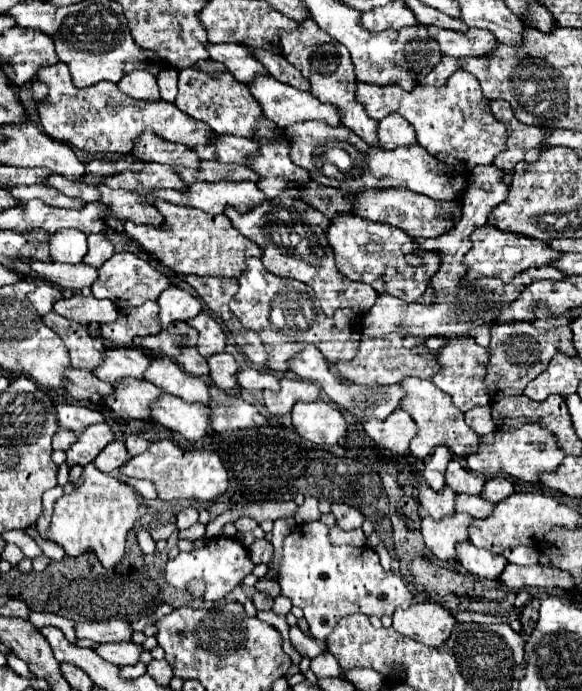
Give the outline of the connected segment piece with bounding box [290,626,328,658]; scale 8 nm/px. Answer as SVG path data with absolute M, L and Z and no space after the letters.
M292 626L290 628L290 640L294 644L294 648L300 652L300 654L306 654L308 658L314 658L322 652L326 652L326 642L320 642L316 638L308 638L304 636L304 632L298 628L298 626Z

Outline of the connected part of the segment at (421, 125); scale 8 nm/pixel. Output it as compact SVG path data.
M464 70L452 74L440 88L416 86L412 92L406 92L400 86L374 86L358 82L356 100L374 120L386 118L388 114L398 114L408 120L416 130L418 144L434 158L450 166L464 164L470 172L478 164L492 164L496 154L506 150L508 130L504 122L492 116L492 110L488 110L488 100L480 94L480 84Z

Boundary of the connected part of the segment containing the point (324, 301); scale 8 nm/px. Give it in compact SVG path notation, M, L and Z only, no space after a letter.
M282 192L278 198L264 200L250 212L240 214L234 208L228 208L224 214L232 220L234 228L242 236L264 250L262 262L268 272L312 286L326 316L334 314L338 308L350 308L356 314L364 314L376 302L378 294L372 286L364 282L352 282L336 270L332 246L328 246L328 238L324 238L324 230L328 230L330 220L300 198L292 198L288 192Z

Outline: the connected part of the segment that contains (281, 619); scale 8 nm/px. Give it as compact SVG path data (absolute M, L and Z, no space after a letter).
M268 610L268 612L258 612L256 616L258 616L260 620L264 620L264 622L268 622L268 624L276 626L276 630L280 630L280 634L282 634L284 640L288 638L288 622L286 622L286 616L280 616L280 614L272 612L272 610Z

